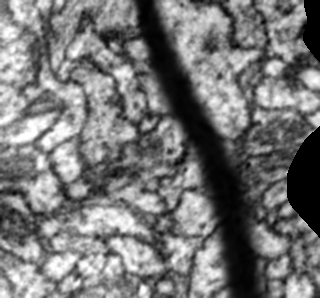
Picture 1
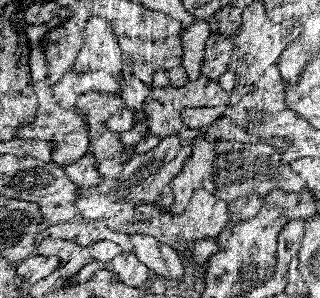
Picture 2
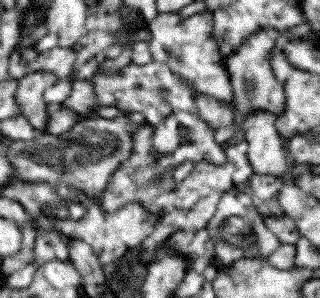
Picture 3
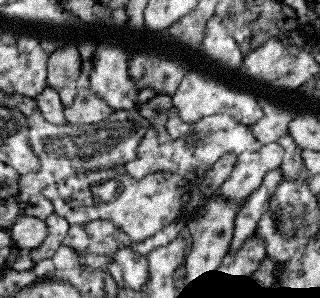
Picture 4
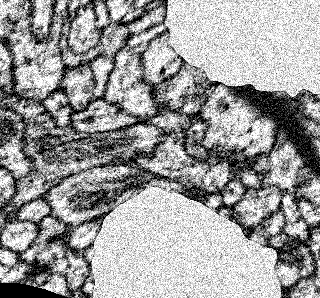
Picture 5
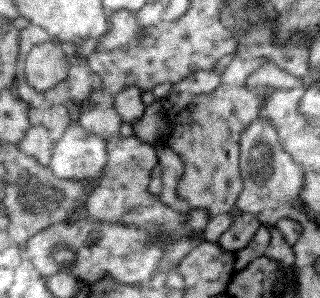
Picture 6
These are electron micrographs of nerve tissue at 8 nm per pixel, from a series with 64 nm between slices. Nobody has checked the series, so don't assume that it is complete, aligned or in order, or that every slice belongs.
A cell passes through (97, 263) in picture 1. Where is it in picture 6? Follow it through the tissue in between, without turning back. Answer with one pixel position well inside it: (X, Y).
(62, 287)

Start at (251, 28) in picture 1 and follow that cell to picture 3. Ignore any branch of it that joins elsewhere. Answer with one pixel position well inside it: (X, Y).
(271, 0)

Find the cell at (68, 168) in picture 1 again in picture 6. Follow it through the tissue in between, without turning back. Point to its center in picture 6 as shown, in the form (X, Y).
(38, 142)

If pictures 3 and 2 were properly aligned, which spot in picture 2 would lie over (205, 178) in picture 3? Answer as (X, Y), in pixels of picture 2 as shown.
(283, 204)

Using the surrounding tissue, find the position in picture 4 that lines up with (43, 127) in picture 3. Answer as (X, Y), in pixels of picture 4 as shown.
(76, 112)

